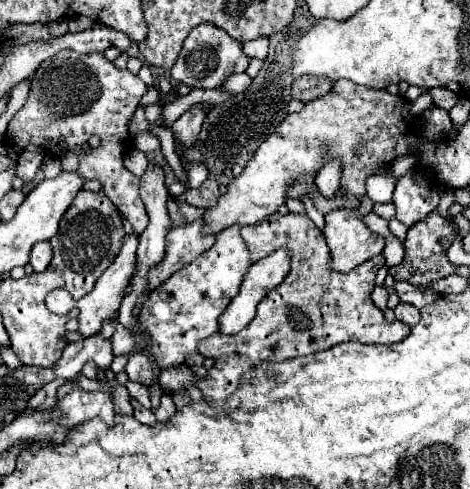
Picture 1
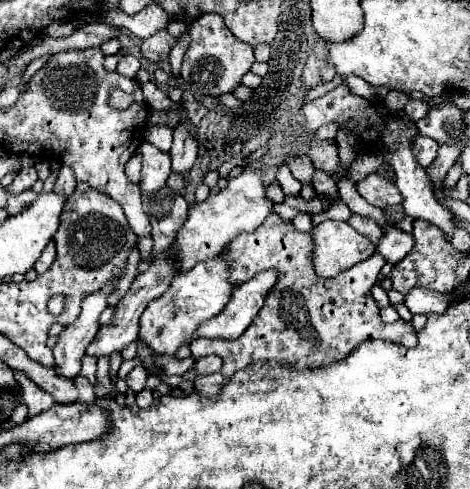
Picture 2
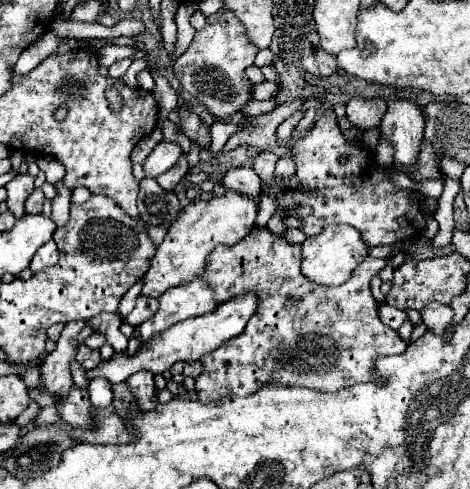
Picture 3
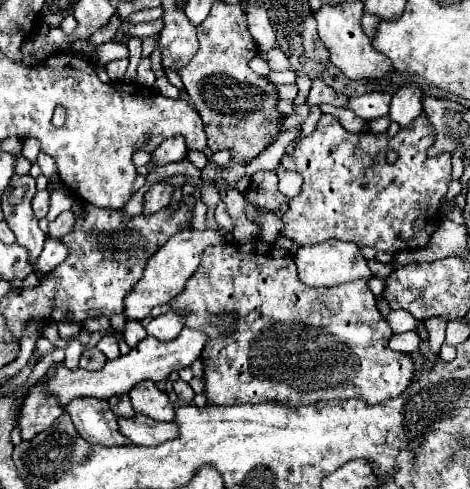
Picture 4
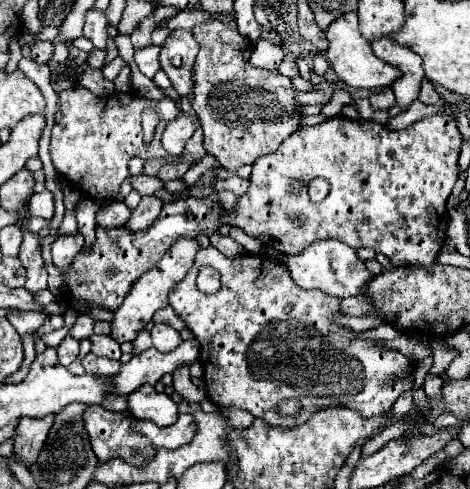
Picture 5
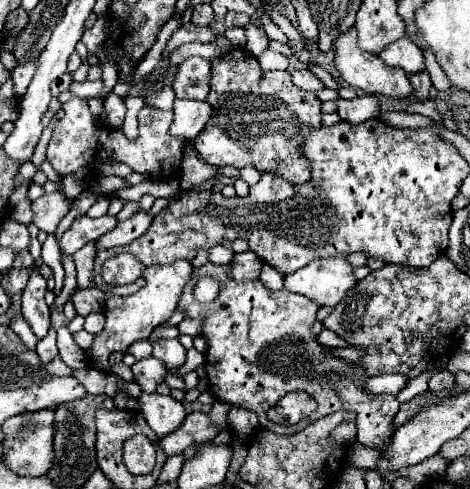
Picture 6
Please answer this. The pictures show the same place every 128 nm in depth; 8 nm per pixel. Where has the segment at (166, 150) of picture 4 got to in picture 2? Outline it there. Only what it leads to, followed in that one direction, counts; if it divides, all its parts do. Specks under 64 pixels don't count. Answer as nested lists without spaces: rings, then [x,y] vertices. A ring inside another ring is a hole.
[[[142,142],[140,146],[142,154],[142,178],[140,178],[140,188],[146,196],[154,194],[160,190],[168,176],[170,176],[170,156],[168,152],[160,152],[156,146]]]

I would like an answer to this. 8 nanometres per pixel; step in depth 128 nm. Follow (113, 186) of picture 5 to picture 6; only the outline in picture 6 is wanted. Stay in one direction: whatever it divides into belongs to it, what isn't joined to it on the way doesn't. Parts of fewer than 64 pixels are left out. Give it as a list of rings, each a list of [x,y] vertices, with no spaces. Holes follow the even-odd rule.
[[[72,98],[66,104],[62,104],[64,116],[60,118],[58,126],[52,132],[52,138],[48,142],[48,160],[58,176],[66,176],[76,172],[78,168],[100,168],[100,164],[108,158],[122,162],[130,166],[134,172],[146,174],[146,176],[160,176],[168,178],[178,174],[186,140],[176,140],[170,136],[170,124],[172,124],[172,112],[170,110],[154,110],[154,108],[142,108],[138,120],[140,120],[140,136],[138,140],[130,142],[124,138],[122,130],[108,130],[96,126],[92,112],[88,108],[88,100],[84,98]]]

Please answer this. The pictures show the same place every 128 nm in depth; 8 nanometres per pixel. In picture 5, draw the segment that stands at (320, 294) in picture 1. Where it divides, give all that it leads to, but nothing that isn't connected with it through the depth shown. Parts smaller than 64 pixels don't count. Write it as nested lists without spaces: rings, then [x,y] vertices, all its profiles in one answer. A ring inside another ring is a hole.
[[[210,246],[210,248],[202,248],[202,250],[198,250],[198,254],[196,254],[196,262],[194,262],[194,266],[192,266],[192,268],[190,268],[190,272],[188,272],[188,276],[186,276],[186,278],[184,278],[184,280],[182,280],[182,282],[180,282],[180,284],[176,284],[176,286],[174,286],[174,288],[172,288],[172,294],[170,294],[170,306],[172,306],[172,310],[174,310],[174,314],[176,314],[176,316],[180,316],[180,318],[182,318],[182,320],[184,320],[184,322],[186,322],[186,326],[188,326],[188,330],[190,330],[190,332],[192,332],[192,334],[194,334],[194,336],[196,336],[196,340],[198,340],[198,342],[200,342],[200,356],[198,356],[198,362],[202,362],[202,368],[204,368],[204,382],[206,382],[206,394],[208,394],[208,398],[210,398],[210,400],[212,400],[212,402],[214,402],[214,404],[216,404],[216,406],[220,406],[220,408],[230,408],[230,406],[236,406],[236,408],[244,408],[244,410],[248,410],[248,412],[252,412],[252,414],[254,414],[254,416],[258,416],[258,418],[262,418],[262,420],[264,420],[264,422],[268,422],[268,424],[272,424],[272,426],[278,426],[278,428],[294,428],[294,426],[300,426],[300,424],[304,424],[304,422],[306,422],[306,420],[310,420],[310,416],[312,416],[312,414],[316,414],[316,412],[320,412],[320,410],[324,410],[324,408],[332,408],[332,406],[344,406],[344,408],[352,408],[352,410],[356,410],[356,412],[358,412],[358,414],[360,414],[360,416],[362,416],[362,418],[372,418],[372,416],[378,416],[378,414],[386,414],[386,412],[390,412],[390,410],[392,410],[392,406],[394,406],[394,402],[396,402],[396,400],[398,400],[398,396],[400,396],[400,394],[402,394],[402,392],[406,392],[406,390],[408,390],[408,388],[412,388],[412,378],[402,378],[402,376],[404,376],[404,372],[406,372],[406,370],[408,370],[408,368],[410,368],[410,366],[412,366],[412,362],[410,362],[410,360],[408,360],[408,358],[406,358],[406,356],[404,356],[404,354],[400,354],[400,352],[390,352],[390,350],[382,350],[382,348],[378,348],[378,346],[376,346],[376,344],[374,344],[374,342],[362,342],[362,340],[358,340],[358,338],[356,338],[356,332],[348,332],[348,330],[344,330],[344,328],[338,328],[338,326],[334,326],[334,324],[332,324],[332,318],[334,318],[334,316],[336,316],[336,314],[338,314],[338,304],[340,304],[340,300],[338,300],[338,298],[332,298],[332,296],[326,296],[326,294],[324,294],[324,292],[320,292],[320,290],[302,290],[302,288],[298,288],[298,286],[296,286],[296,284],[294,284],[294,282],[292,282],[292,278],[290,278],[290,274],[288,274],[288,270],[286,270],[286,268],[284,268],[284,266],[278,266],[278,264],[274,264],[274,262],[272,262],[272,260],[268,260],[268,258],[262,258],[262,256],[254,256],[254,254],[242,254],[242,256],[236,256],[236,258],[226,258],[226,256],[222,256],[222,254],[220,254],[220,252],[218,252],[218,250],[216,250],[216,248],[212,248],[212,246]],[[202,266],[212,266],[212,268],[216,268],[216,270],[218,270],[218,272],[220,272],[220,274],[222,274],[222,288],[220,288],[220,290],[218,290],[218,292],[216,292],[216,294],[210,294],[210,296],[208,296],[208,294],[202,294],[202,292],[200,292],[200,290],[198,290],[198,286],[196,286],[196,276],[198,276],[198,270],[200,270],[200,268],[202,268]],[[394,376],[400,376],[400,378],[402,378],[402,380],[398,380],[398,382],[394,382],[394,384],[388,384],[388,380],[390,380],[390,378],[394,378]],[[288,398],[296,398],[296,400],[300,400],[300,402],[302,402],[302,414],[300,414],[300,416],[280,416],[280,414],[278,414],[278,410],[276,410],[276,408],[278,408],[278,402],[282,402],[282,400],[288,400]]]

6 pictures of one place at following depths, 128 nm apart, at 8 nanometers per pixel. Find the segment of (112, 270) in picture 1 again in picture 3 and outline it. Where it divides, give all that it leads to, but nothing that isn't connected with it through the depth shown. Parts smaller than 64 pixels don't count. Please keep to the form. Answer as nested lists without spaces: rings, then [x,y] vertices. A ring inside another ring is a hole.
[[[68,322],[64,326],[64,332],[60,340],[56,342],[56,350],[44,358],[40,372],[40,388],[32,388],[30,396],[40,406],[40,412],[34,420],[36,426],[40,424],[54,424],[60,420],[60,412],[56,404],[68,394],[68,390],[74,386],[70,376],[70,362],[76,358],[78,342],[74,340],[78,332],[86,326],[86,322]]]

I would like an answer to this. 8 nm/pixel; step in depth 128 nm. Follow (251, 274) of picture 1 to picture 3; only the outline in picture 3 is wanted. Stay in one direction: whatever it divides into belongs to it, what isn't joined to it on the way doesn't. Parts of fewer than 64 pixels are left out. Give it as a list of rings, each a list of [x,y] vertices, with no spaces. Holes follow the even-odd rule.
[[[252,292],[242,294],[242,296],[234,298],[234,300],[228,300],[228,302],[220,304],[220,306],[216,306],[212,312],[208,312],[204,316],[188,318],[188,320],[184,320],[180,324],[174,324],[172,328],[168,328],[162,334],[154,336],[152,340],[144,342],[136,354],[128,354],[128,352],[114,354],[108,362],[100,362],[94,370],[88,370],[86,380],[90,382],[90,380],[102,376],[110,384],[118,384],[118,382],[126,382],[134,372],[140,372],[140,370],[148,370],[152,374],[164,374],[176,362],[196,362],[204,354],[216,350],[220,344],[228,342],[230,338],[236,338],[244,330],[250,316],[256,312],[256,306],[258,306],[258,298]]]

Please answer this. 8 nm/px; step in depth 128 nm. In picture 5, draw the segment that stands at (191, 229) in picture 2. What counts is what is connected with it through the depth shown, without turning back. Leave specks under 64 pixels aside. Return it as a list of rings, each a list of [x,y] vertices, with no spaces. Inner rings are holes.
[[[188,238],[176,240],[176,244],[166,252],[166,256],[158,262],[158,266],[152,268],[152,270],[148,270],[142,278],[138,278],[134,282],[134,286],[130,288],[130,292],[124,298],[122,306],[114,312],[114,316],[110,320],[110,326],[112,326],[110,338],[114,338],[118,344],[122,344],[122,342],[134,342],[136,340],[136,334],[146,328],[146,324],[152,320],[154,312],[166,308],[168,292],[174,288],[176,282],[184,280],[186,272],[194,264],[194,258],[196,258],[196,252],[198,250],[200,250],[200,246],[198,246],[196,240],[188,240]]]

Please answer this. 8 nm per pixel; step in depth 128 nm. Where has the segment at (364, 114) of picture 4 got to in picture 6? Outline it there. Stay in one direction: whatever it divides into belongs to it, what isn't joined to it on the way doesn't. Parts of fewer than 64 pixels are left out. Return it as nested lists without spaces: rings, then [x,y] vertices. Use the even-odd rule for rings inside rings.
[[[426,70],[418,72],[418,74],[410,74],[410,82],[414,86],[414,100],[418,102],[426,102],[430,100],[430,88],[432,88],[432,80],[430,80],[430,74]]]

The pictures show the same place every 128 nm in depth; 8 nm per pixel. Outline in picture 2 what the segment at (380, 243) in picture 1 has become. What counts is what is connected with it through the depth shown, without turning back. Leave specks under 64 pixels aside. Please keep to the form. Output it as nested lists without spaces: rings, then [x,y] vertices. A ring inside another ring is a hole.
[[[370,174],[368,178],[364,178],[362,182],[356,184],[358,186],[358,194],[368,200],[374,206],[388,206],[388,204],[400,204],[402,196],[400,190],[394,188],[394,184],[386,182],[382,176],[378,174]],[[324,220],[312,228],[310,236],[314,240],[312,264],[322,278],[334,278],[376,252],[376,246],[348,222]]]

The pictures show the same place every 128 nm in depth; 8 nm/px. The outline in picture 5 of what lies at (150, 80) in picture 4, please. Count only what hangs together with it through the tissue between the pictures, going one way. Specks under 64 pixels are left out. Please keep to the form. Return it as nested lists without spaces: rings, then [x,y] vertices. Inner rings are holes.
[[[148,46],[134,52],[134,62],[138,64],[140,72],[146,74],[148,78],[154,78],[154,74],[160,70],[160,62],[158,62],[160,48],[162,46]]]

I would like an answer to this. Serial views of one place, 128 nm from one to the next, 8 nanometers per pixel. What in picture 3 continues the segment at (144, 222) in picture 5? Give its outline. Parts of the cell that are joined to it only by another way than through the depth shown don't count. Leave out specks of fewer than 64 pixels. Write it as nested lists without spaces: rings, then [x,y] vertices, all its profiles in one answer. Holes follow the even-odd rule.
[[[182,154],[174,168],[170,168],[168,172],[164,172],[164,174],[158,176],[158,184],[164,190],[174,190],[176,184],[186,176],[186,172],[188,172],[188,160],[186,160],[186,154]]]

